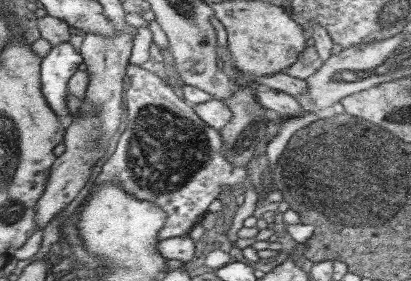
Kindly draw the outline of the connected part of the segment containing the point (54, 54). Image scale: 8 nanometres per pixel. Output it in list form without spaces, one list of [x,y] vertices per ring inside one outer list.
[[[67,42],[52,48],[51,52],[42,58],[41,65],[41,92],[43,92],[43,96],[45,96],[45,100],[47,100],[47,104],[51,107],[51,110],[54,110],[56,114],[65,122],[69,122],[71,119],[71,109],[69,106],[72,105],[72,100],[70,93],[68,92],[68,83],[69,80],[78,72],[78,66],[83,62],[83,58],[81,54],[77,54],[74,50],[71,42]]]

